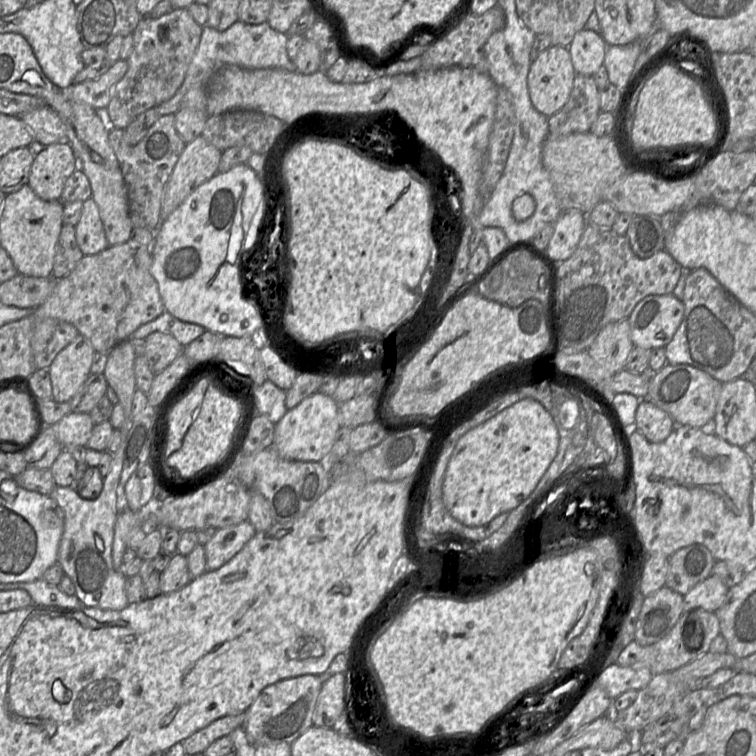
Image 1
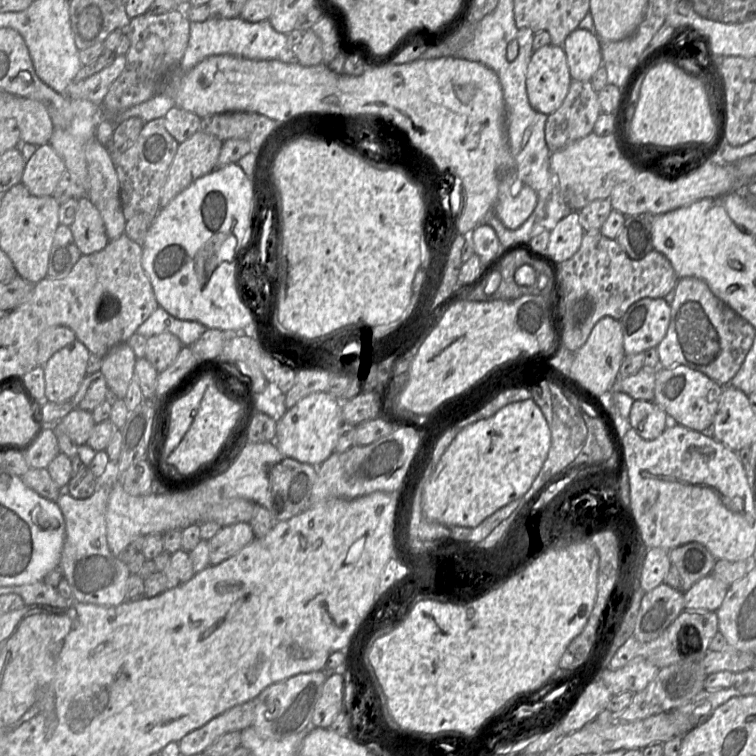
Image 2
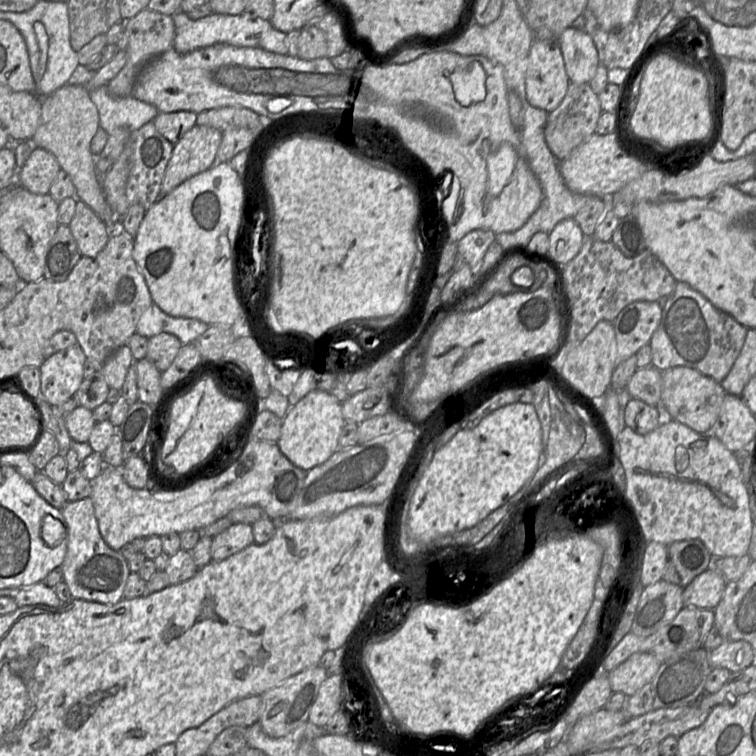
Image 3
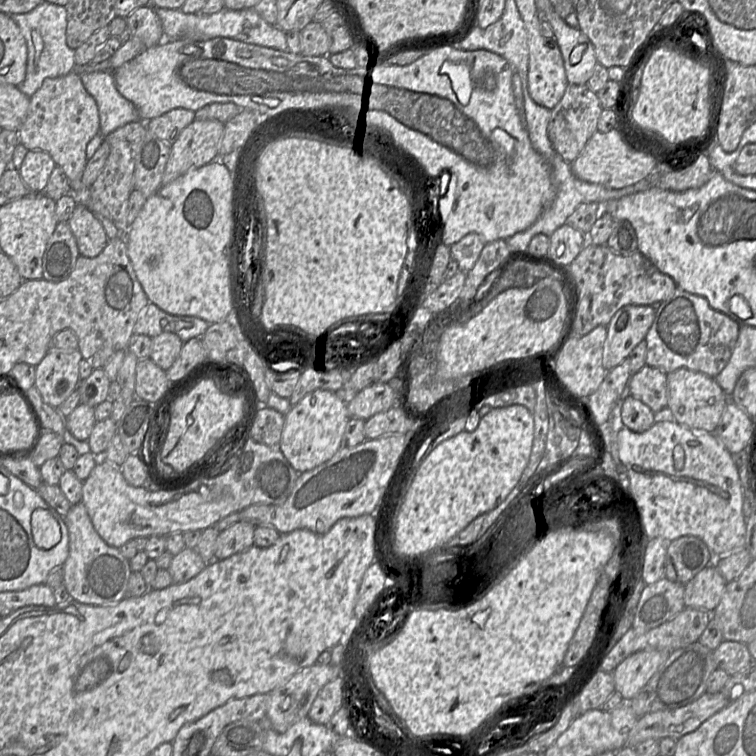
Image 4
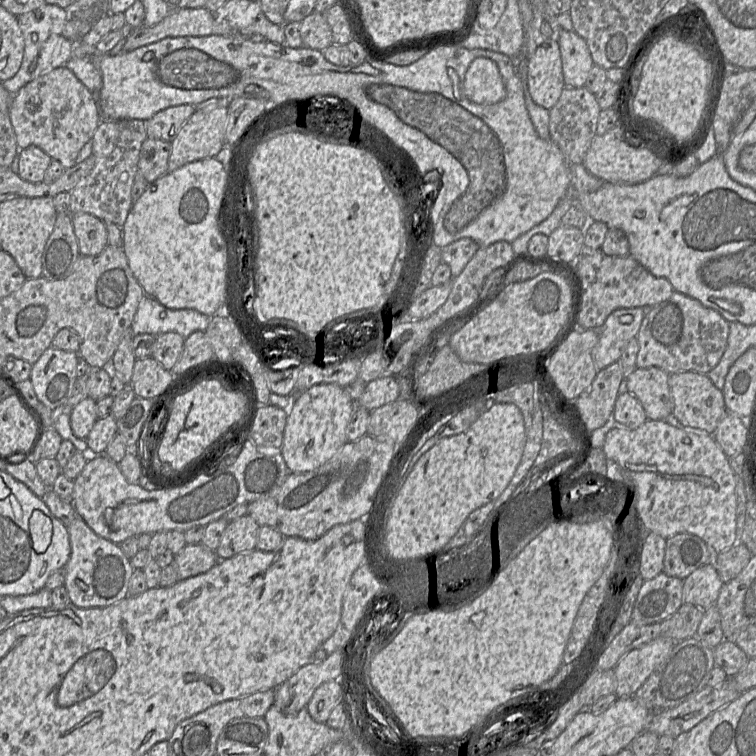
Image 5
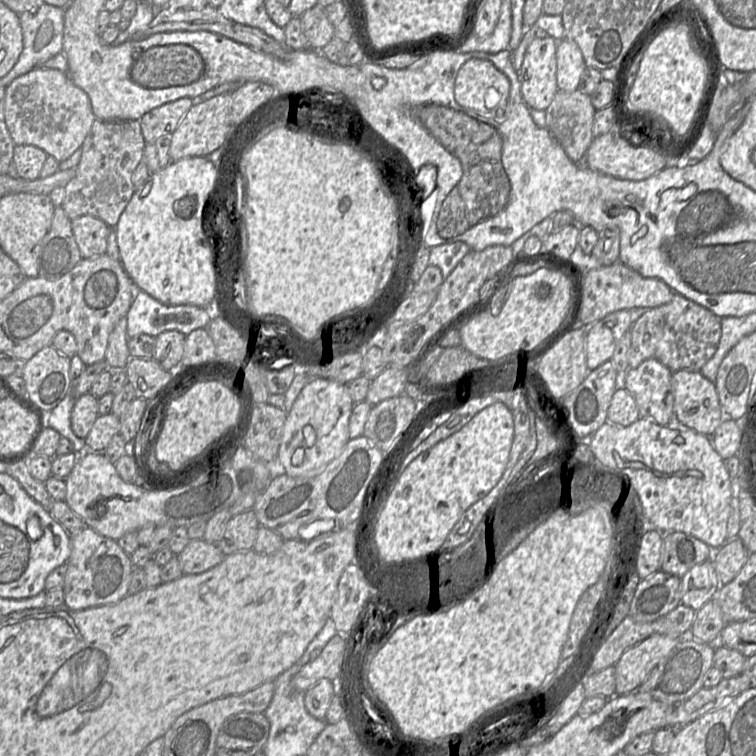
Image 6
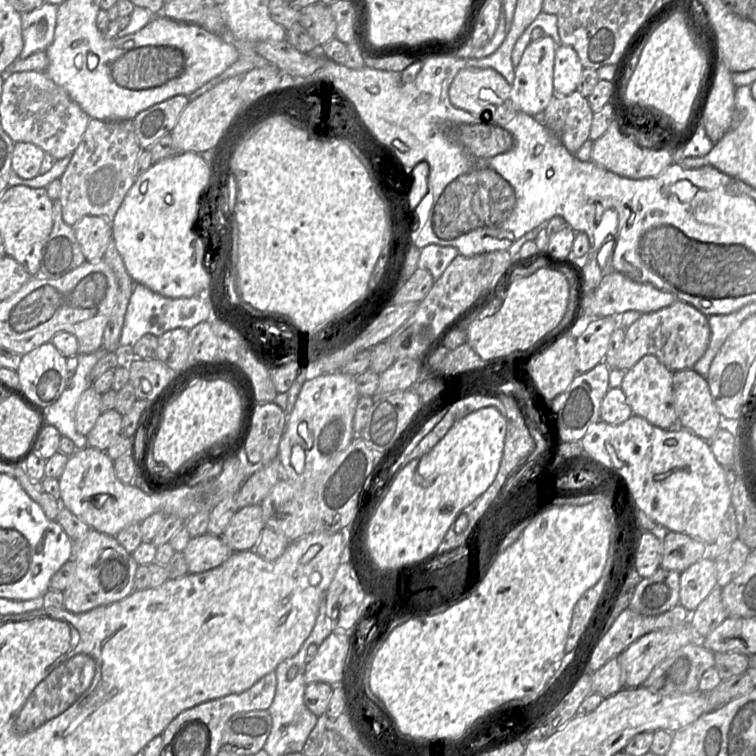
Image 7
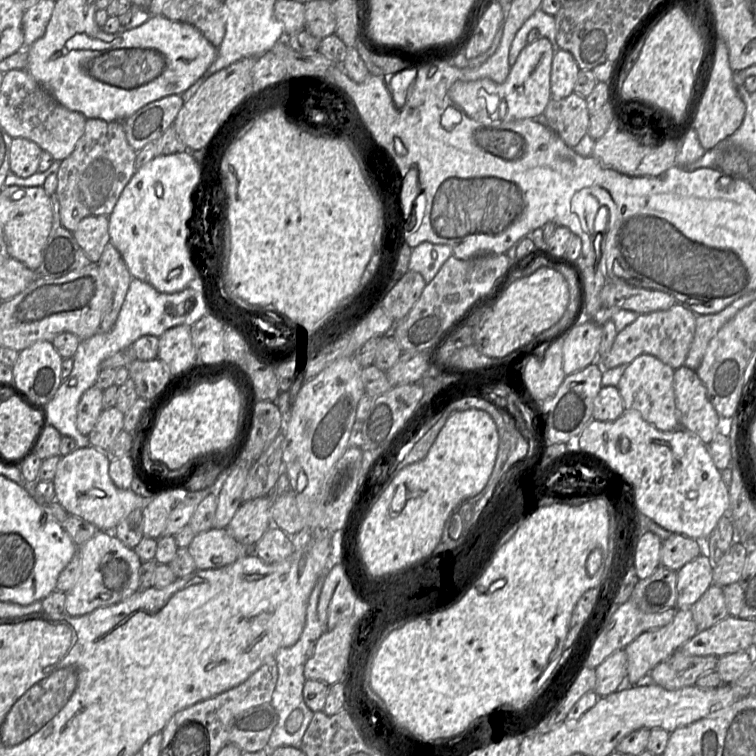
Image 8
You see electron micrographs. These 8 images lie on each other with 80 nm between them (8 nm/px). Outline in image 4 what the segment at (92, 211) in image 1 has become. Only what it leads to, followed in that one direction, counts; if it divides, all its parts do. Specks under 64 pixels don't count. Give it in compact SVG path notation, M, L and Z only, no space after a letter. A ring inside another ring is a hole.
M76 204L67 222L76 239L81 256L94 258L108 244L109 239L101 222L83 204Z

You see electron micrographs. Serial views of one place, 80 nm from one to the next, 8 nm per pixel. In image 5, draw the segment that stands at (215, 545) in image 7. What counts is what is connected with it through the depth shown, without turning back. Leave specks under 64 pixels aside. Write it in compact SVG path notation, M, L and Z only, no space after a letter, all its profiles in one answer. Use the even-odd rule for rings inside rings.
M187 544L178 554L174 555L179 580L184 580L210 570L220 559L216 552L203 544Z

